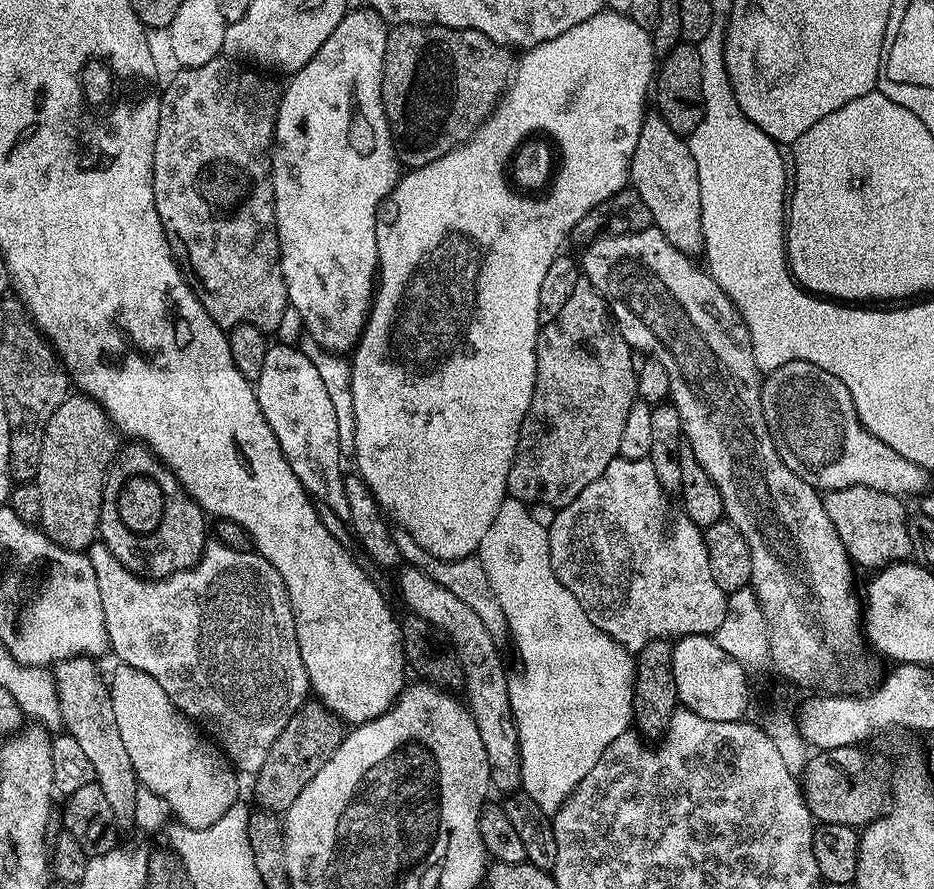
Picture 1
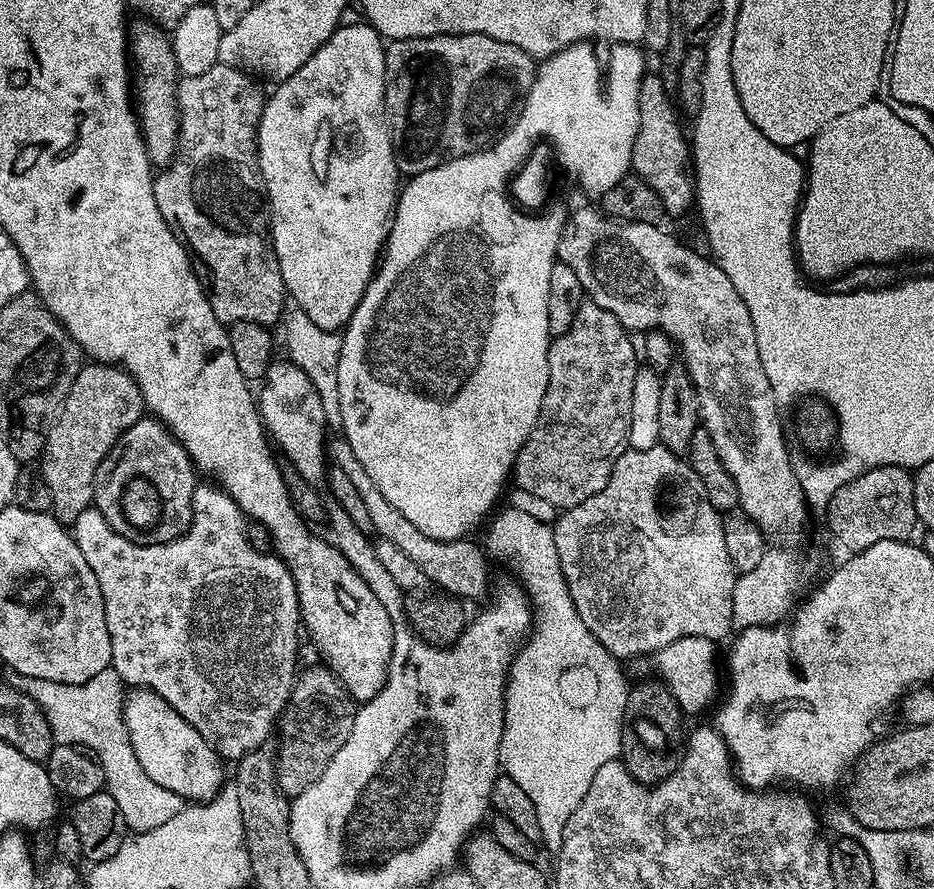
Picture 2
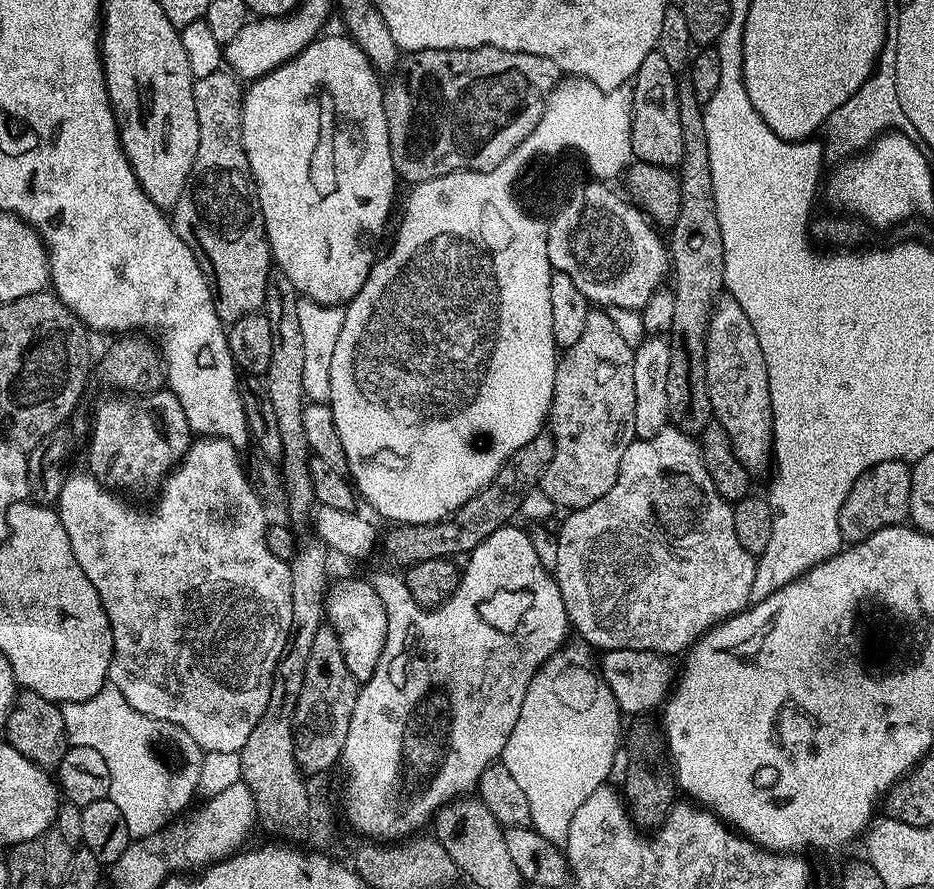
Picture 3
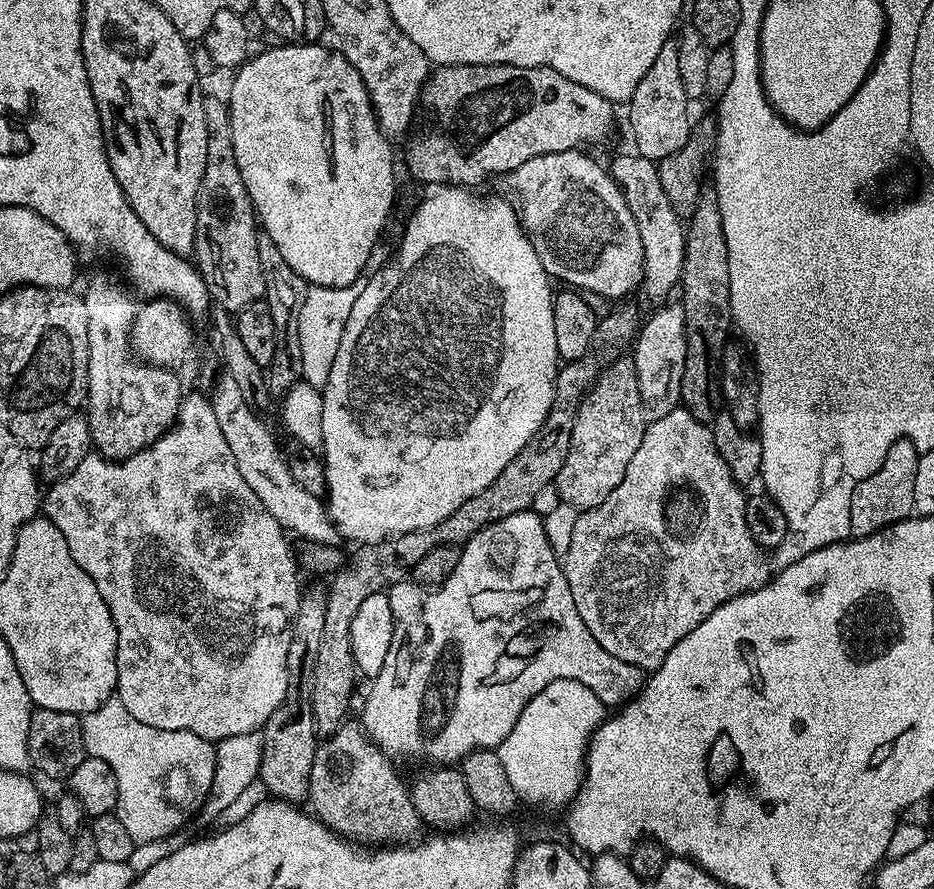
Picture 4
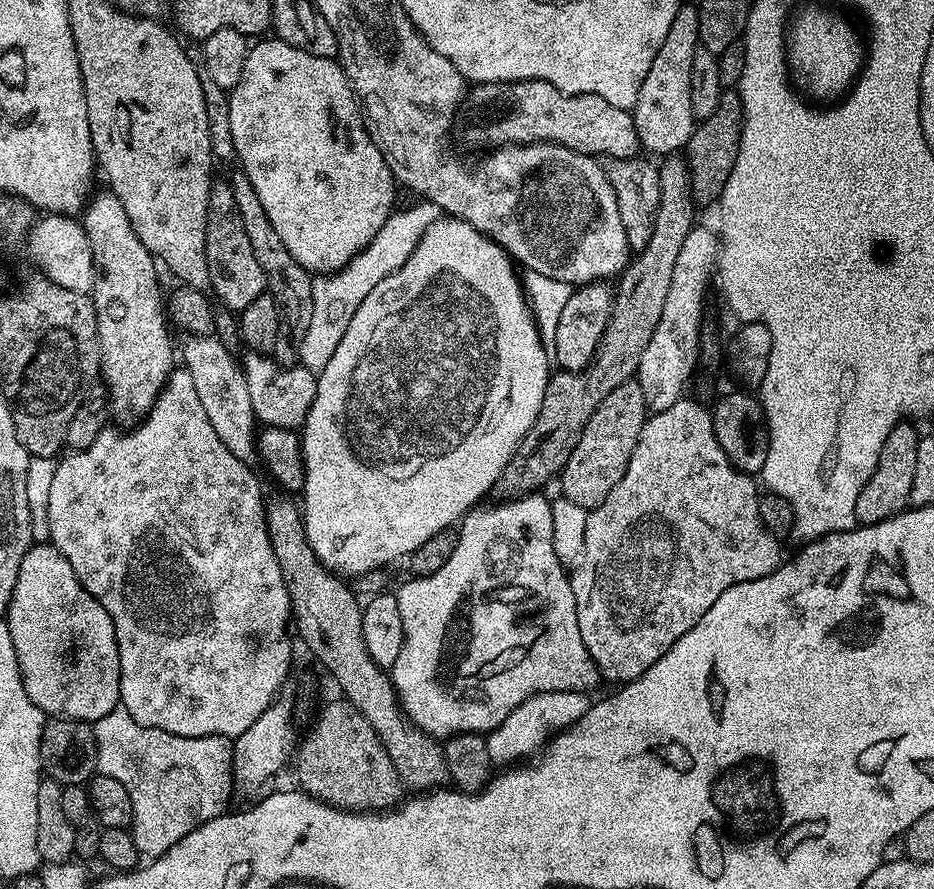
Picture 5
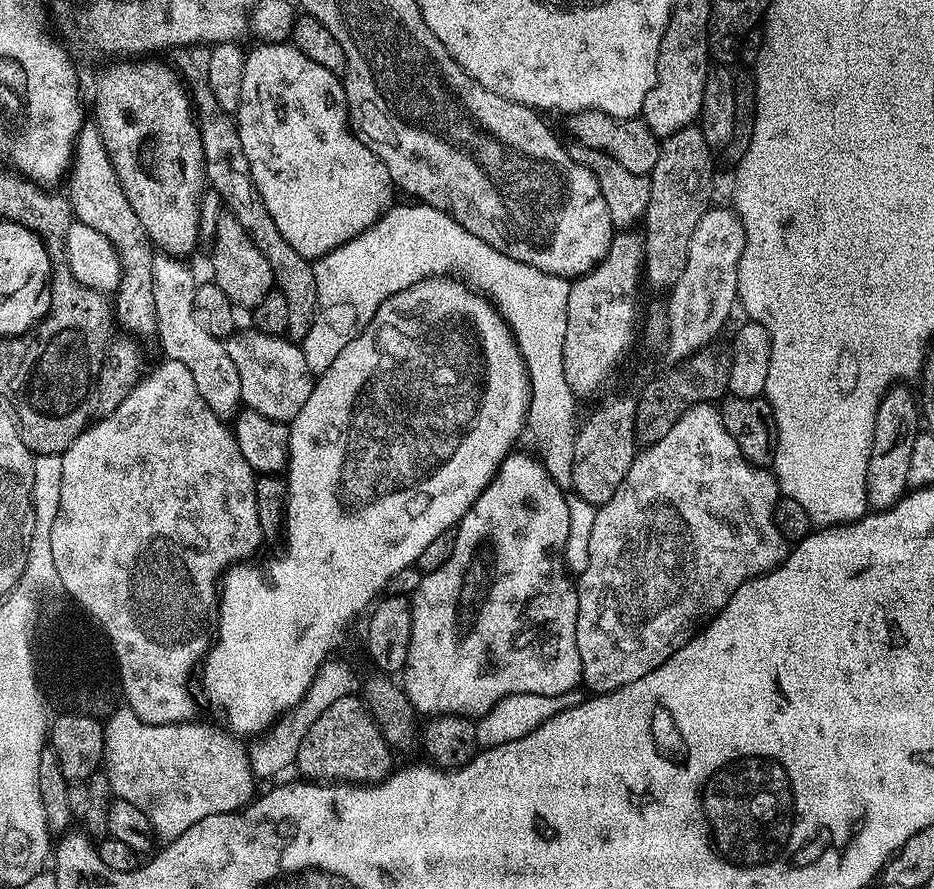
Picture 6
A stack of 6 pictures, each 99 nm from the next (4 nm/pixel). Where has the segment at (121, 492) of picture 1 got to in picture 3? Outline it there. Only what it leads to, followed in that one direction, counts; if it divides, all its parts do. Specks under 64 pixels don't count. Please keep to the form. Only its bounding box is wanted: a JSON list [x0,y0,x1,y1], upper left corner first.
[87,390,194,490]

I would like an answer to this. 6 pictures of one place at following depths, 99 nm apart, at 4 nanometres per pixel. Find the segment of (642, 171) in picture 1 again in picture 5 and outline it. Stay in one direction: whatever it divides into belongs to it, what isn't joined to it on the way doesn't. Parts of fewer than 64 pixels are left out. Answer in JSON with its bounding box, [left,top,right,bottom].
[630,3,700,158]

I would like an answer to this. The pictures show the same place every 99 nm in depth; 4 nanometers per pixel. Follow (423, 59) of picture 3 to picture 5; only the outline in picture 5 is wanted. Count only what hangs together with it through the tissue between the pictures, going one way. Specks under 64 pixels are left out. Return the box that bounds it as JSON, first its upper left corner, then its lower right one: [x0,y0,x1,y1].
[471,80,641,159]

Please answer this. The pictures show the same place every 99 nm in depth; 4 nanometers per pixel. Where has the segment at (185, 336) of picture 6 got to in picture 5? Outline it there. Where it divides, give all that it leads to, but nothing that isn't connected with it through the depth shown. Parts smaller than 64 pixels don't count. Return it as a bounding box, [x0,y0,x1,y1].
[183,334,258,462]

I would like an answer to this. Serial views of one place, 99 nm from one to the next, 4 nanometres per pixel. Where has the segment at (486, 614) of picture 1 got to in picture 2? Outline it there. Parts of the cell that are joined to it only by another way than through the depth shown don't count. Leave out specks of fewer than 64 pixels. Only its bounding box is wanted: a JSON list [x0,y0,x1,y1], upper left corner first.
[326,438,488,601]

